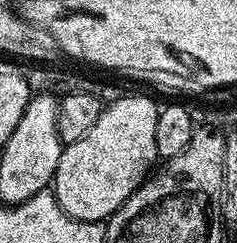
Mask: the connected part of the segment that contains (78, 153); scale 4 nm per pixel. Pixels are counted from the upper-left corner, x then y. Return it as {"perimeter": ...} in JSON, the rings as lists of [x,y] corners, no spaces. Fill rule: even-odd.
{"perimeter":[[[126,93],[117,101],[104,105],[97,124],[93,124],[93,128],[89,128],[89,132],[81,136],[81,140],[64,145],[53,183],[63,211],[77,220],[103,222],[119,210],[121,204],[125,204],[125,200],[140,184],[147,181],[157,162],[157,116],[160,109],[160,103],[155,103],[143,94]]]}

